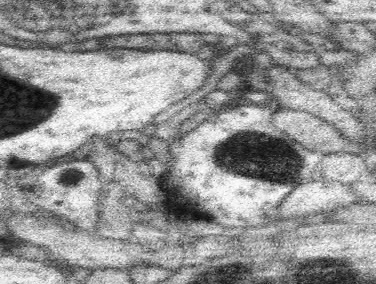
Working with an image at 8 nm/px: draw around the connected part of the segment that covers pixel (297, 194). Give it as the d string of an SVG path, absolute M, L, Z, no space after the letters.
M324 178L316 182L298 184L278 206L278 218L294 218L294 216L310 216L326 210L334 210L340 206L350 206L356 202L356 196L346 190L344 184L332 184Z

